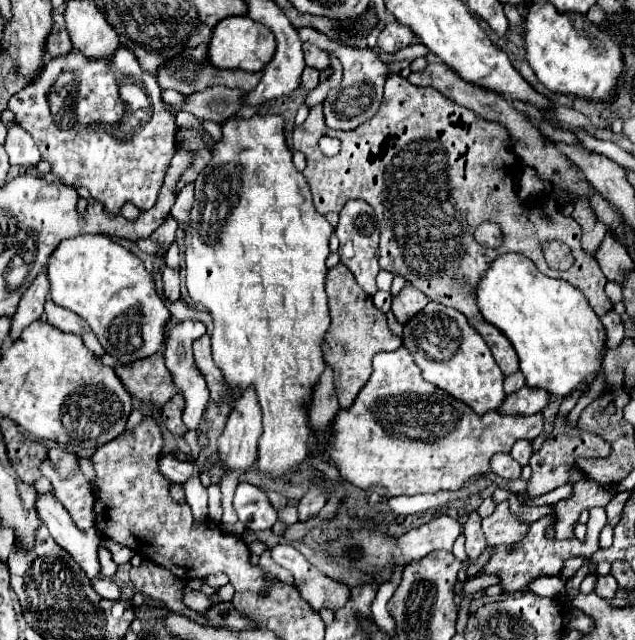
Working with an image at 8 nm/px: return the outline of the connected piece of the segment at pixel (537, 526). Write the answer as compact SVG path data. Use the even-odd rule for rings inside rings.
M593 507L589 509L589 519L587 521L587 535L585 541L579 539L569 539L569 541L555 541L547 537L547 527L551 527L555 523L553 515L545 515L539 521L535 521L529 527L529 533L513 543L513 549L509 549L507 545L499 545L495 547L495 553L489 557L489 561L483 565L481 575L495 575L499 577L499 585L503 589L503 593L513 595L513 593L525 593L529 583L533 583L539 577L559 577L563 563L571 557L581 555L591 555L599 550L599 535L601 529L605 527L605 509L603 507Z

